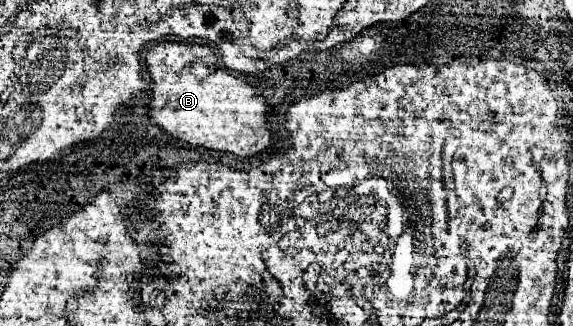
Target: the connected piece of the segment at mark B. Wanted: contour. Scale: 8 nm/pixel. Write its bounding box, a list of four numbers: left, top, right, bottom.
[146,41,274,157]

